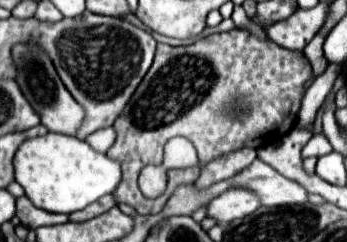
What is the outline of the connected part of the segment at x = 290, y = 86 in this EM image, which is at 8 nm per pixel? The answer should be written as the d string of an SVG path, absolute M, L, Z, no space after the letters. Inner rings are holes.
M234 32L212 34L202 40L196 40L194 44L178 46L178 48L168 44L158 44L154 64L150 66L148 74L144 76L144 80L132 94L130 102L114 122L116 142L106 154L122 162L122 182L114 190L116 200L130 204L132 208L136 208L138 214L158 214L166 204L166 200L172 196L172 192L180 188L180 184L194 184L198 180L202 170L200 166L220 156L226 156L234 150L240 150L244 146L258 148L258 146L266 146L282 140L284 134L288 134L294 128L294 122L300 110L300 100L304 94L304 84L310 76L312 76L312 68L310 68L310 62L302 56L302 52L286 50L274 42L264 42L258 38L236 38ZM234 100L240 100L246 114L240 118L226 118L222 112ZM174 136L186 136L196 146L198 166L184 168L184 170L168 170L166 192L156 200L146 200L146 196L138 188L138 174L146 164L162 164L164 144Z

